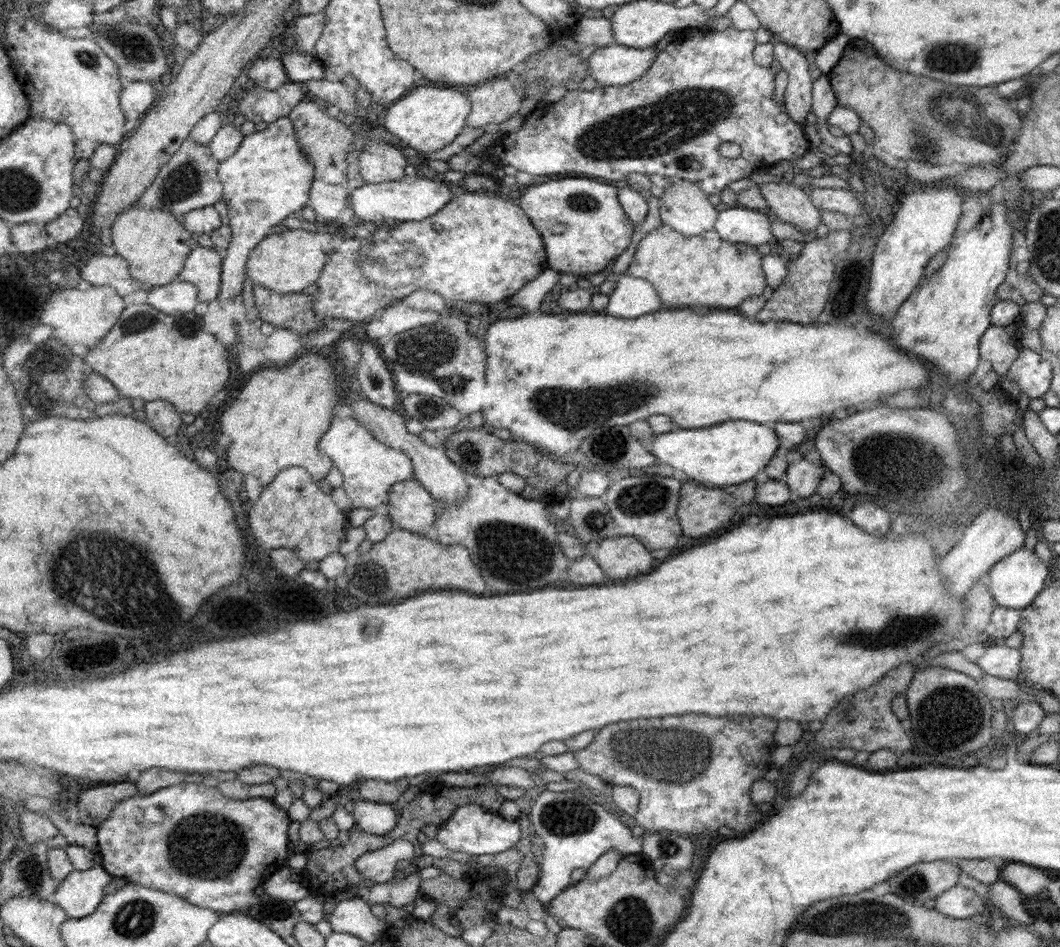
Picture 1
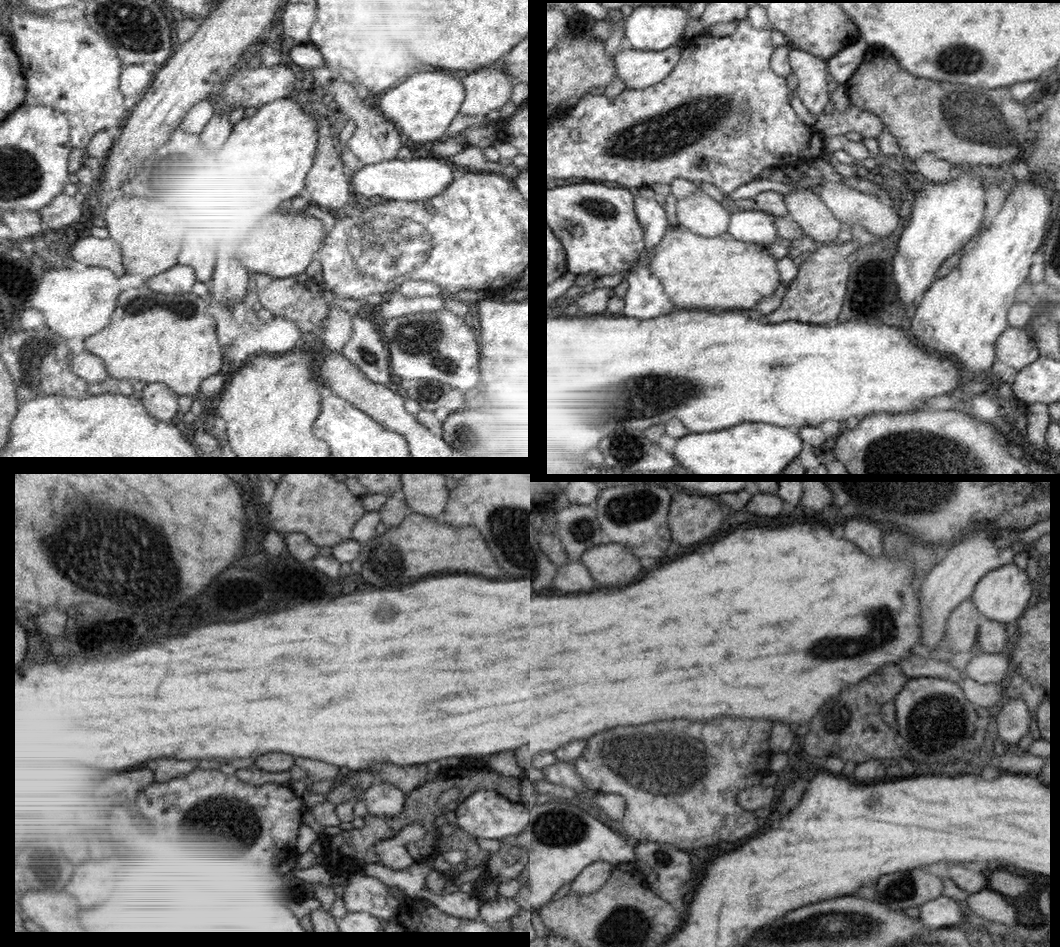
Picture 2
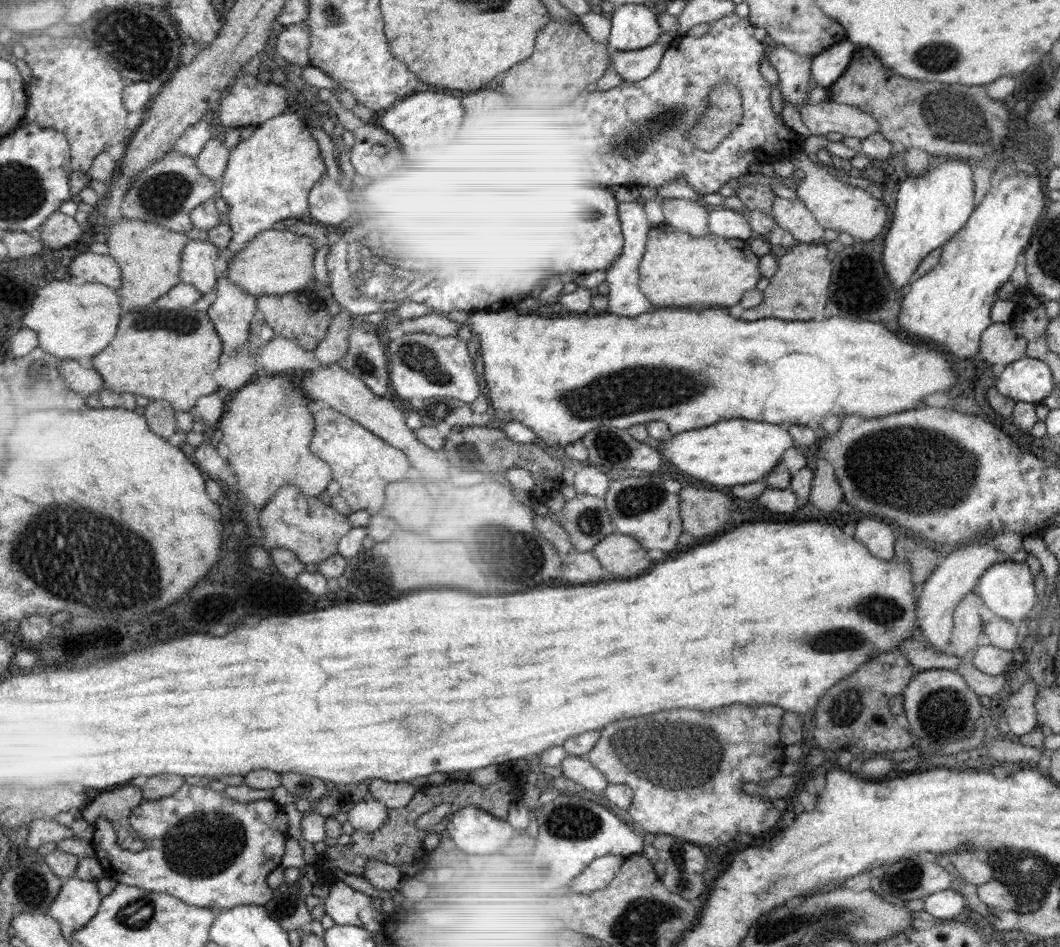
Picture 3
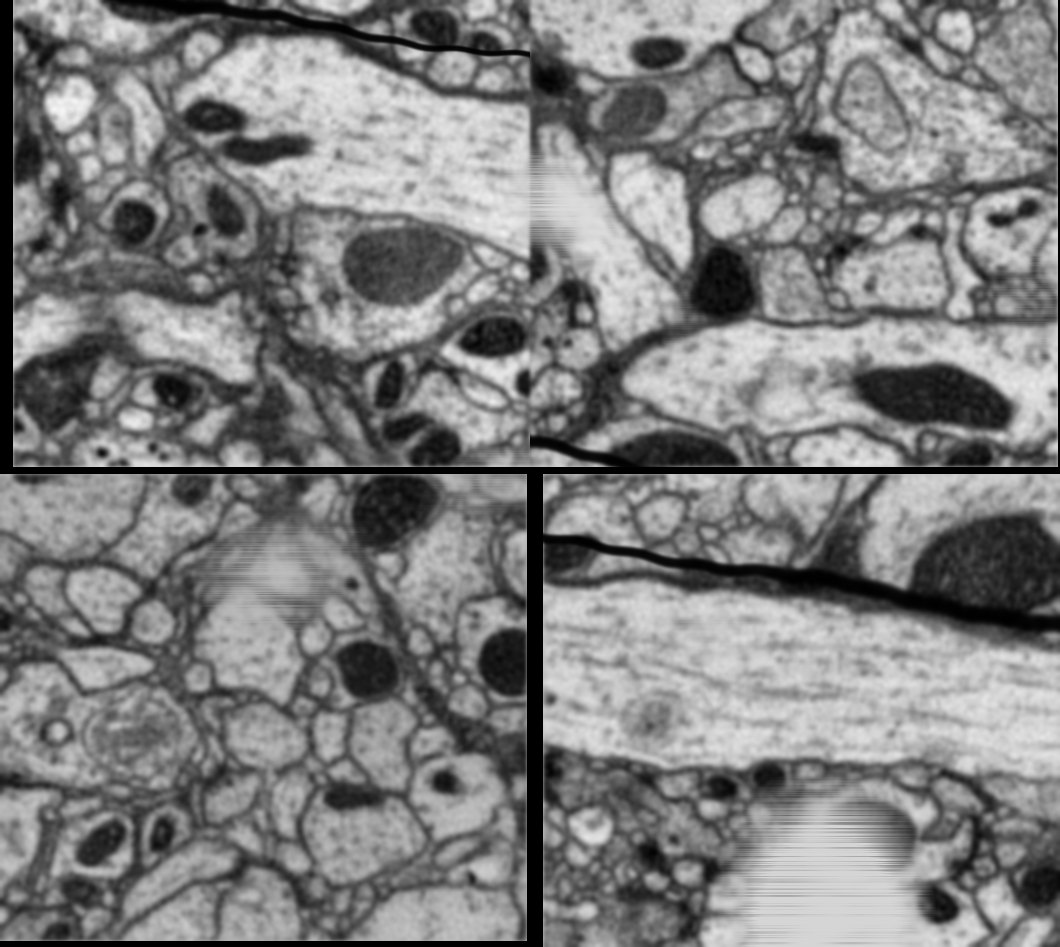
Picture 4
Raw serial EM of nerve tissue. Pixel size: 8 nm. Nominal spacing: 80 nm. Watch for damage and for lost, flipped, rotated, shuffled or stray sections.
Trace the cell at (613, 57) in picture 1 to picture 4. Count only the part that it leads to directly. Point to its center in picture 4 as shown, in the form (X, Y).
(948, 65)

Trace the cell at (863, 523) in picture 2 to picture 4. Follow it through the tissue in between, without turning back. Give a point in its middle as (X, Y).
(200, 47)

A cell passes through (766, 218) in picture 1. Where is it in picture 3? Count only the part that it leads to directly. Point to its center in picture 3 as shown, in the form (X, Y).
(726, 224)

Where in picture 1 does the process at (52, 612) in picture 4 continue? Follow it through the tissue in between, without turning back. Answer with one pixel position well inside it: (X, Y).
(494, 103)

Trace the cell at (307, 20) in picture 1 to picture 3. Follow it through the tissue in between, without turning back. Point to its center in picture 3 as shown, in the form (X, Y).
(292, 43)

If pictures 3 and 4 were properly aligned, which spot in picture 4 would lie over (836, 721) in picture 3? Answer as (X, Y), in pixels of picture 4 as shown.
(237, 232)

